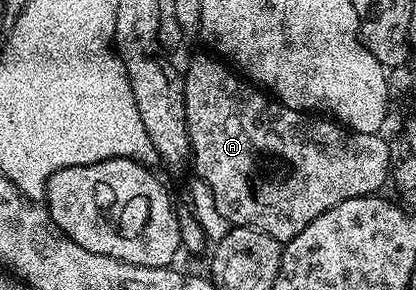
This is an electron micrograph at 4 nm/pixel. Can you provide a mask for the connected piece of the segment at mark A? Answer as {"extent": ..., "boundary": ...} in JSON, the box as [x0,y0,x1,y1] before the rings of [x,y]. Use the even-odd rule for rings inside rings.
{"extent":[184,57,394,244],"boundary":[[[193,57],[186,72],[186,92],[184,95],[186,96],[186,124],[192,145],[190,166],[196,169],[195,177],[199,181],[205,182],[210,188],[210,192],[214,192],[214,204],[218,208],[218,212],[222,212],[222,216],[226,216],[226,220],[232,226],[252,226],[254,229],[268,233],[283,244],[289,242],[294,236],[298,236],[298,232],[302,232],[302,228],[306,228],[306,224],[310,224],[315,218],[322,216],[322,212],[334,208],[334,204],[342,204],[342,200],[350,200],[351,198],[367,198],[379,195],[383,191],[380,189],[384,185],[386,187],[389,185],[394,157],[392,158],[392,150],[388,147],[388,142],[384,136],[354,132],[327,117],[283,106],[276,101],[275,97],[269,96],[263,89],[257,88],[251,81],[245,80],[239,73],[229,69],[219,57],[207,57]]]}

